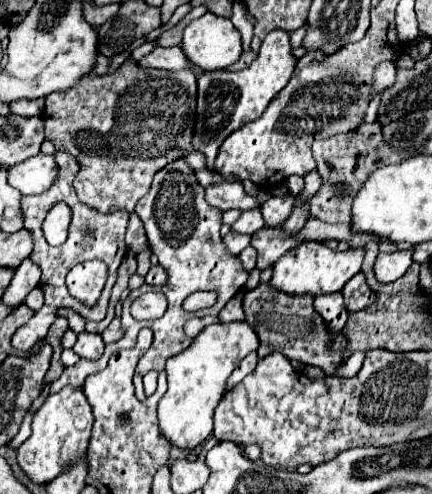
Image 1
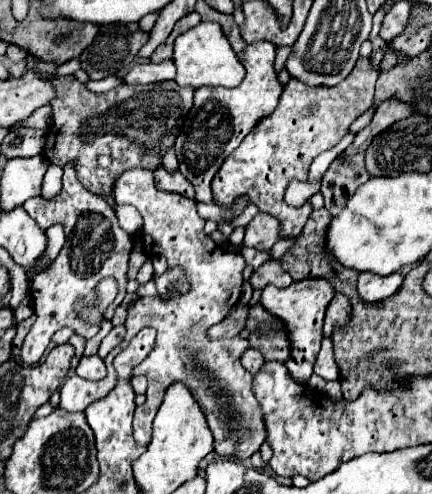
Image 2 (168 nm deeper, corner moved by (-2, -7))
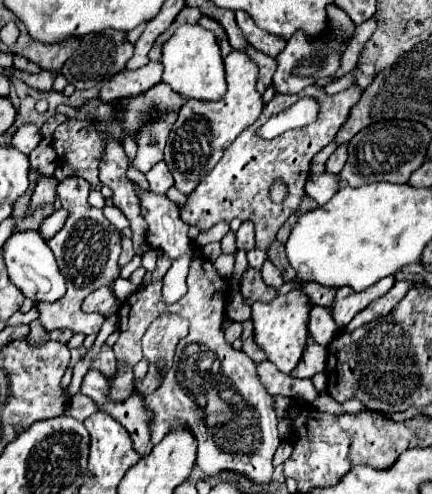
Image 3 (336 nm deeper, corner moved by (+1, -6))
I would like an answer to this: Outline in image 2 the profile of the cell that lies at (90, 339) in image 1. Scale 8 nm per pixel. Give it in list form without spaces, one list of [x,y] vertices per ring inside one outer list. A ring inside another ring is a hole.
[[[82,356],[80,364],[76,368],[76,374],[86,380],[100,380],[106,376],[106,366],[100,356]]]

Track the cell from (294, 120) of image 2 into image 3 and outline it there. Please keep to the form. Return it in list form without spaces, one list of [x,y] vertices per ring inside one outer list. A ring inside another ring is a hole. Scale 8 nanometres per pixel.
[[[355,85],[349,89],[329,97],[323,93],[323,87],[307,87],[299,95],[275,95],[271,103],[267,103],[259,115],[259,119],[247,127],[235,143],[231,143],[215,169],[203,177],[203,181],[195,187],[191,195],[187,195],[185,205],[181,205],[181,219],[189,225],[199,227],[201,231],[209,231],[219,221],[231,221],[233,217],[239,217],[241,221],[253,221],[255,223],[255,241],[259,249],[267,249],[271,239],[275,239],[279,227],[289,219],[289,215],[299,207],[303,195],[305,195],[305,183],[309,177],[309,165],[311,159],[327,147],[335,131],[345,123],[351,107],[359,101],[361,91],[355,91]],[[303,97],[313,97],[319,103],[317,119],[305,127],[305,129],[291,129],[283,135],[261,141],[255,137],[255,131],[259,125],[263,125],[271,115],[289,109],[293,103],[297,103]],[[275,181],[283,181],[287,187],[287,201],[273,203],[271,201],[271,187]]]

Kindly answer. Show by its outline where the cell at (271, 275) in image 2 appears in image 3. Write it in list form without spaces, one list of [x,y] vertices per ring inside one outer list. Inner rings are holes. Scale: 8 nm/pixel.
[[[249,267],[243,277],[241,277],[241,295],[245,299],[247,305],[253,305],[255,301],[263,301],[263,303],[269,303],[277,297],[277,291],[267,287],[263,283],[260,270]]]

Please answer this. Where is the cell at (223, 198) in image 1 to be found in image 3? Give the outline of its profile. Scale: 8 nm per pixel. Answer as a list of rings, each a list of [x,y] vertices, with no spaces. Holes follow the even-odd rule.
[[[231,51],[231,55],[225,59],[225,79],[225,97],[215,103],[197,103],[197,99],[187,101],[181,107],[179,119],[167,139],[163,161],[175,177],[175,187],[185,195],[189,195],[199,185],[203,175],[207,175],[217,165],[225,147],[229,147],[235,137],[261,115],[263,99],[255,89],[257,67],[251,63],[251,59],[247,59],[247,55],[243,55],[243,51]]]

